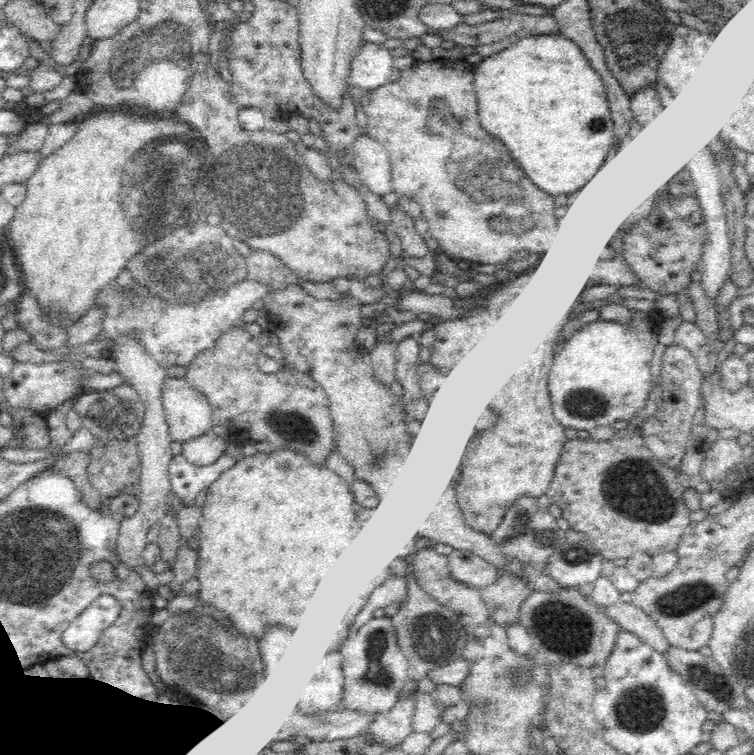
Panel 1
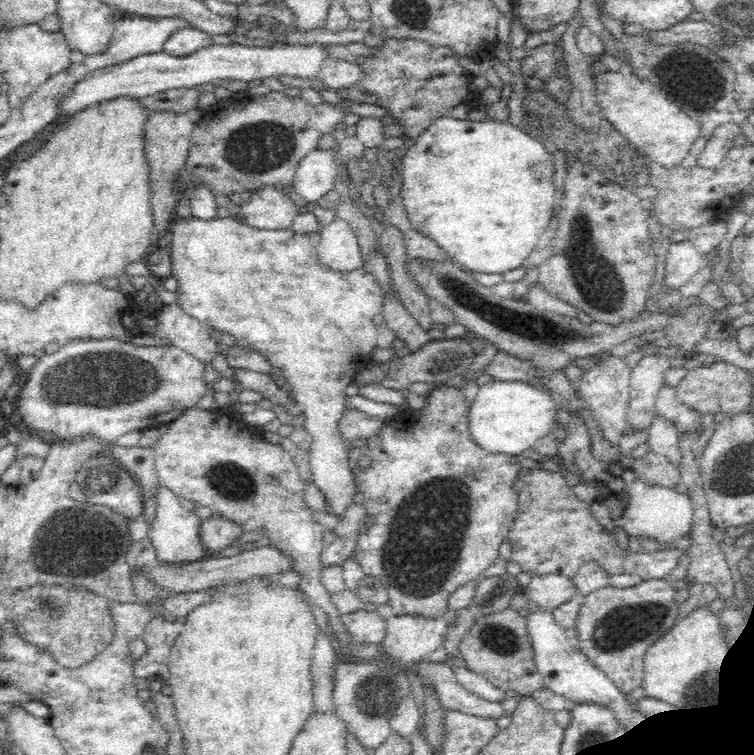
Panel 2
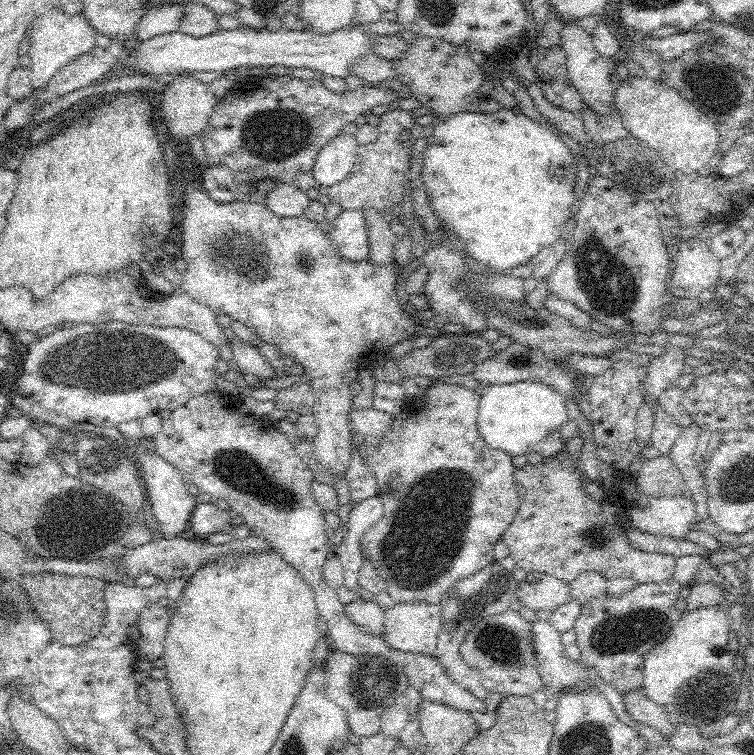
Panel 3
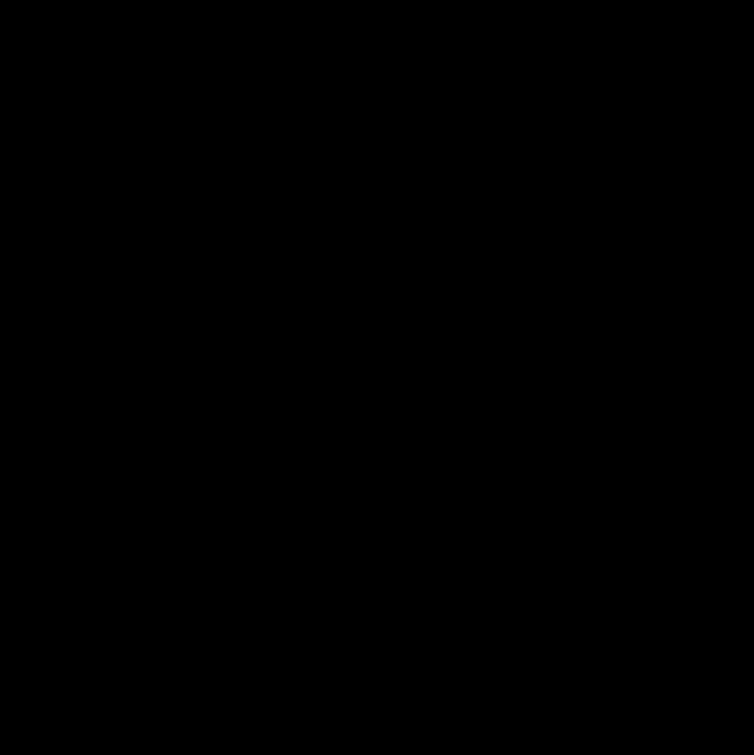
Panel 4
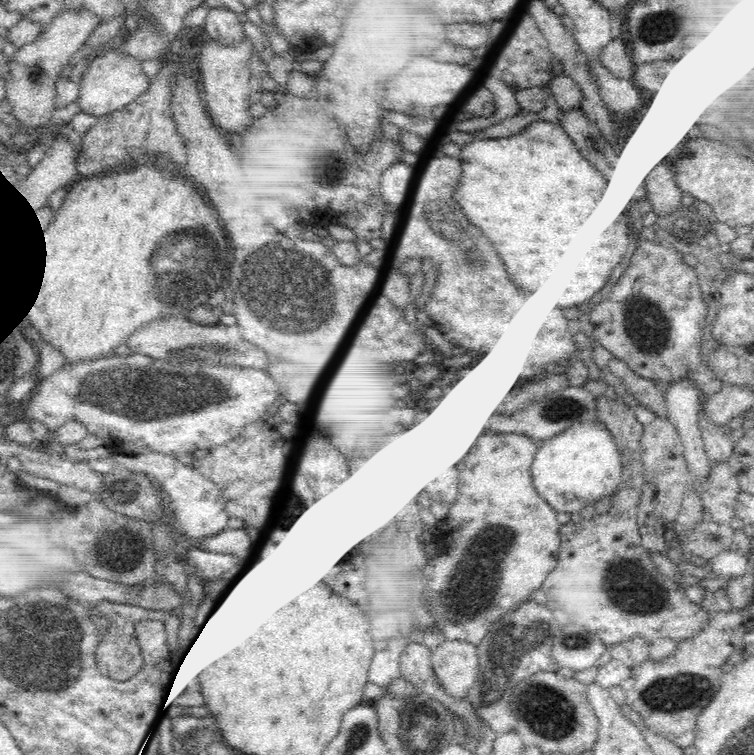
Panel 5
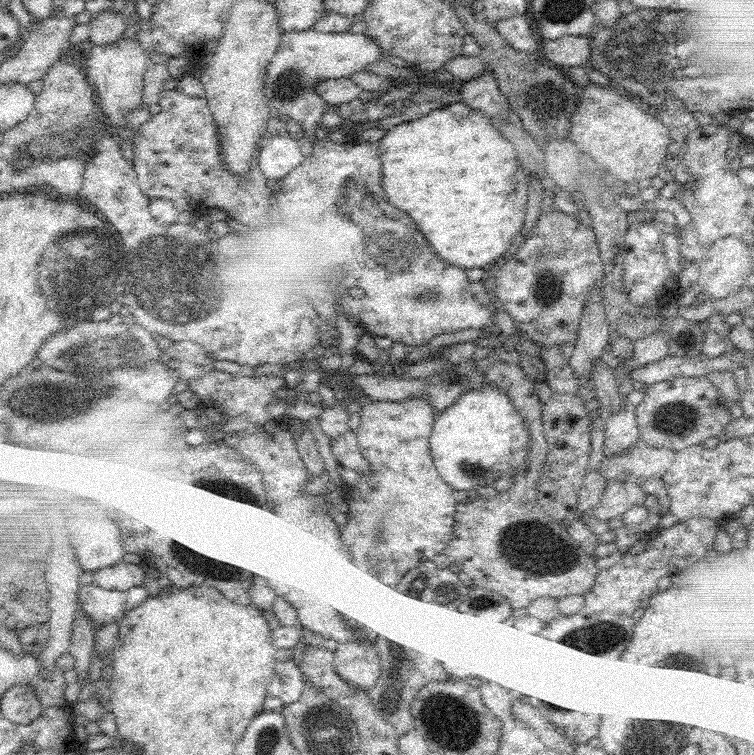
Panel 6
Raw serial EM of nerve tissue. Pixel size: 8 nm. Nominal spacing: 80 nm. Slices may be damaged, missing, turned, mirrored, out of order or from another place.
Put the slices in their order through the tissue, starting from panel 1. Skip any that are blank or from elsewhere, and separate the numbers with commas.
1, 6, 5, 3, 2

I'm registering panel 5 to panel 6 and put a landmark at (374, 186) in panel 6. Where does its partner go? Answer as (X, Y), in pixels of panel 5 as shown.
(457, 199)

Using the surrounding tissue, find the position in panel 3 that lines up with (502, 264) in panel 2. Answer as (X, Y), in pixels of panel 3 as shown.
(515, 262)

